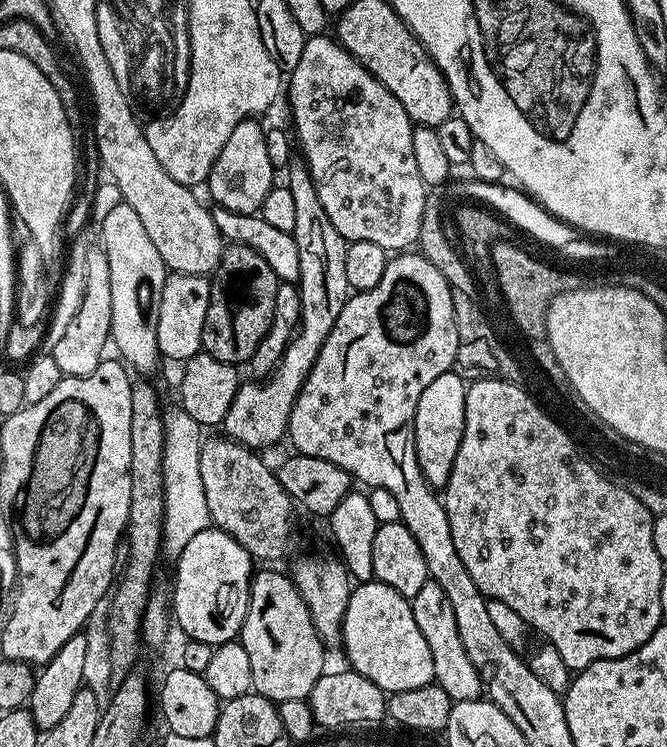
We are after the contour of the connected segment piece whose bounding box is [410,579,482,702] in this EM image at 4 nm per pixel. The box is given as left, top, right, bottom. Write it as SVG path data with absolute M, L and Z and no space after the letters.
M428 579L426 586L422 586L418 594L410 597L410 603L414 622L418 622L418 630L422 630L422 638L426 638L426 646L430 646L430 658L434 658L435 684L446 690L453 702L481 699L480 675L478 670L474 670L474 662L466 658L462 638L458 638L458 622L454 622L454 610L450 610L450 602L446 594L442 594L442 586Z

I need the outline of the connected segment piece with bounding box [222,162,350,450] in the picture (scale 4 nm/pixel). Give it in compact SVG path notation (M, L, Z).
M303 162L289 163L286 175L286 186L290 194L294 194L295 221L292 235L296 237L300 267L300 327L286 346L278 366L272 369L267 379L263 382L241 383L222 425L223 435L253 450L269 448L285 439L294 402L350 295L346 280L348 244L342 234L334 230L330 218L326 218L326 210L322 210L322 202L318 202L318 192L314 190L308 165Z

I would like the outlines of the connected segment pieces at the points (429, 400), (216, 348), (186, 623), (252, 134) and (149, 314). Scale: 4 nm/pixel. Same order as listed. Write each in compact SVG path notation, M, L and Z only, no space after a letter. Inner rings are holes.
M456 371L438 374L426 390L422 390L422 398L418 398L418 410L414 414L414 450L418 454L418 466L433 489L443 489L450 478L450 470L454 470L454 458L458 454L458 446L462 446L462 434L466 426L466 394L468 384Z
M229 243L225 247L216 271L211 273L210 306L206 310L206 322L202 330L202 348L209 352L218 362L226 362L237 366L247 365L248 360L258 350L258 342L270 330L274 318L274 298L278 294L278 286L282 281L270 270L270 262L258 250L250 250L245 244Z
M209 526L187 542L175 564L176 574L174 570L174 583L170 588L175 627L180 627L187 639L213 646L237 639L250 602L254 575L252 555L230 538L230 534Z
M252 118L238 122L212 164L206 181L206 189L212 195L211 203L238 214L259 213L262 202L266 202L266 194L274 187L274 169L266 150L265 129L255 123L257 121Z
M123 202L116 205L104 216L100 224L99 243L106 254L106 264L110 266L110 314L112 315L111 343L116 344L119 359L129 369L137 368L140 374L148 374L161 359L156 337L158 322L158 302L162 286L170 274L162 262L162 254L154 246L154 241L146 235L146 230L135 210Z

